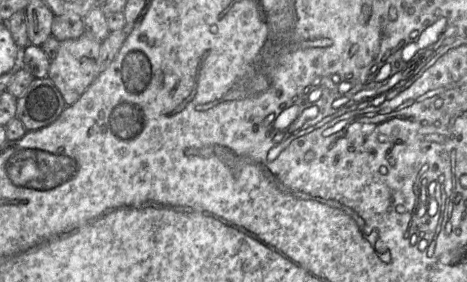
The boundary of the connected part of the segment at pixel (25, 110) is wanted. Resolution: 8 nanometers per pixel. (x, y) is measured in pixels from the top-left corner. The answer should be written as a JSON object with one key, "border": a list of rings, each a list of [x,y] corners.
{"border":[[[34,79],[24,95],[17,99],[16,118],[27,131],[35,131],[56,121],[65,107],[61,93],[51,79]]]}

